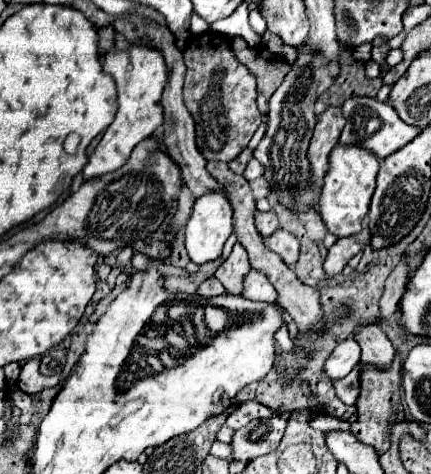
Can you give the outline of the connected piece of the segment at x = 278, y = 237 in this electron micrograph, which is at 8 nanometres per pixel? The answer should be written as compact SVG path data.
M278 229L274 235L270 235L270 237L264 239L264 245L266 245L270 251L274 251L276 255L280 255L286 265L290 265L290 267L296 265L300 247L298 247L298 239L296 239L294 235L290 235L288 231Z

